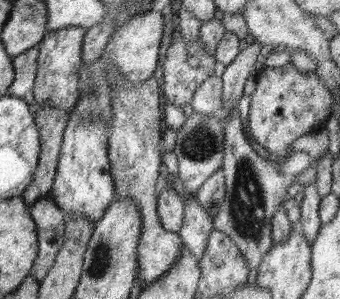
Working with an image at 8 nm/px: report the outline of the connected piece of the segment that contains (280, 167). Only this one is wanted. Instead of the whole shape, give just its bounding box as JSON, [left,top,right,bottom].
[214,108,315,267]

